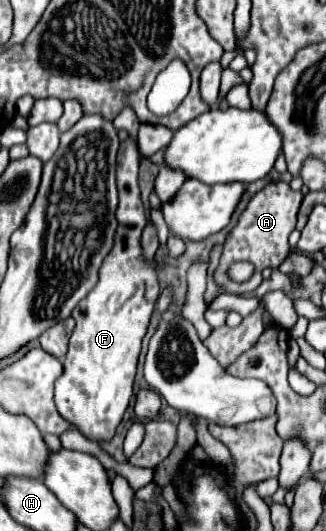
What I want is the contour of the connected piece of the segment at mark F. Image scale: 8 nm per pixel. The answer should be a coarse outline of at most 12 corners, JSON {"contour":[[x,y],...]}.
{"contour":[[118,150],[114,246],[72,310],[58,412],[114,436],[160,296],[140,154]]}

